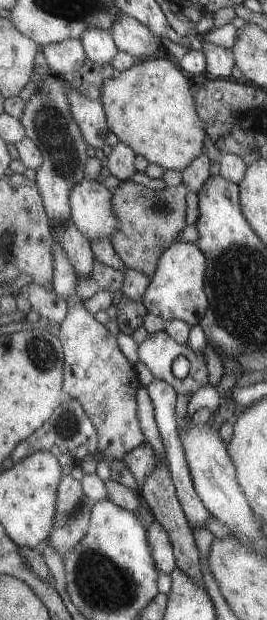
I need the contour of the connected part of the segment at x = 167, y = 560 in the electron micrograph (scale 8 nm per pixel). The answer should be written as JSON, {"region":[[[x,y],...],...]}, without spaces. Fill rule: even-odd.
{"region":[[[154,520],[149,527],[149,544],[150,551],[154,558],[154,565],[158,571],[171,575],[176,569],[177,558],[174,555],[173,542],[170,539],[169,532],[162,527],[158,520]]]}

